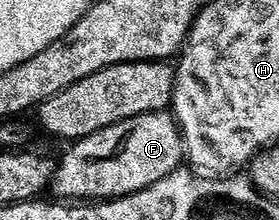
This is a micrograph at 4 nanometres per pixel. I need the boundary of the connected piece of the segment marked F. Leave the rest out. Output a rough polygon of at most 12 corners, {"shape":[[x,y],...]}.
{"shape":[[149,112],[75,141],[51,195],[97,202],[181,167],[171,113]]}

